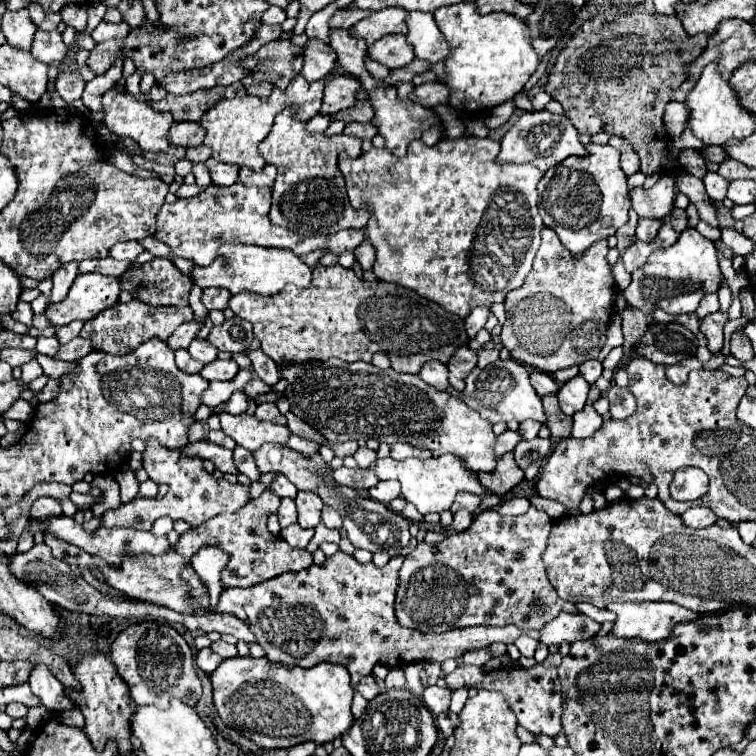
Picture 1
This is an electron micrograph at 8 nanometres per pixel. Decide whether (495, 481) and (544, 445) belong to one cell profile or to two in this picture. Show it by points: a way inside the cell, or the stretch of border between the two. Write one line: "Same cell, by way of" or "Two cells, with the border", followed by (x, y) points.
Two cells, with the border (513, 452), (516, 464), (518, 464), (518, 466), (522, 469), (522, 472), (524, 473), (525, 481)

